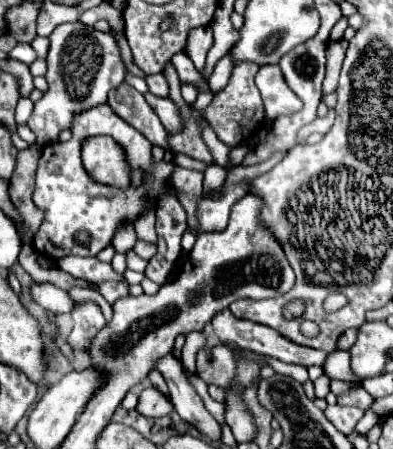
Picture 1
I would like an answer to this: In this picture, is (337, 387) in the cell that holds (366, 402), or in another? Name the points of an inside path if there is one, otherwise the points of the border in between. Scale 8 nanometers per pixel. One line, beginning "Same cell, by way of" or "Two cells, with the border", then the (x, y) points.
Two cells, with the border (337, 397), (342, 394), (348, 393), (351, 389), (357, 389), (362, 387)

